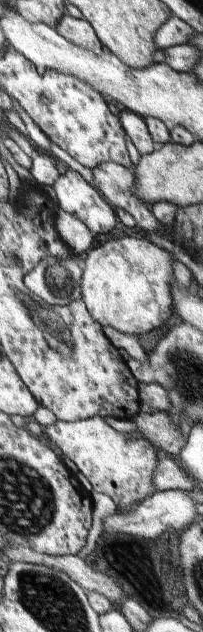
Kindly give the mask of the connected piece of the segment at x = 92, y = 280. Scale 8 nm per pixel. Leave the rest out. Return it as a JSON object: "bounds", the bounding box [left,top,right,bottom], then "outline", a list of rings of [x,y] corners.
{"bounds":[81,237,173,335],"outline":[[[134,237],[112,239],[101,246],[94,246],[82,261],[83,276],[81,278],[81,296],[83,303],[103,327],[111,326],[117,331],[131,335],[143,335],[160,324],[164,324],[173,308],[173,256],[163,248],[156,246],[148,239]]]}

